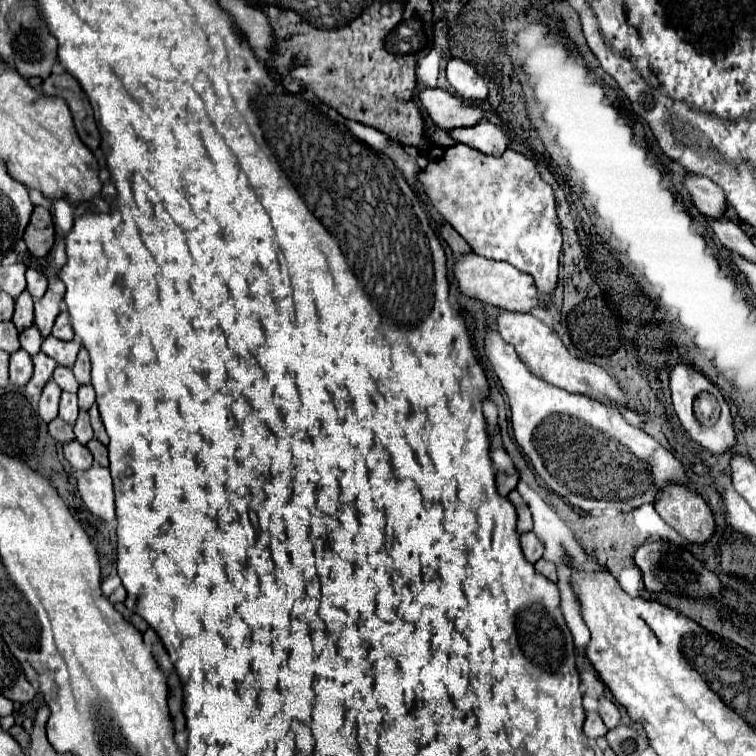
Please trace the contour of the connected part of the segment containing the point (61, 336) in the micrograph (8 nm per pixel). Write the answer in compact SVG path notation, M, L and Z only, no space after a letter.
M62 310L54 322L54 328L52 328L52 336L56 336L58 340L72 340L74 338L74 330L70 326L70 318L68 318L68 312Z

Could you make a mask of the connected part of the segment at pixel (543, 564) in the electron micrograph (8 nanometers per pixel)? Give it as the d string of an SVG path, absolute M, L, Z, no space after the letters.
M538 560L538 562L534 564L534 568L536 568L538 574L546 576L550 582L556 582L556 580L558 580L558 578L556 578L556 566L554 566L552 562L548 562L548 560Z

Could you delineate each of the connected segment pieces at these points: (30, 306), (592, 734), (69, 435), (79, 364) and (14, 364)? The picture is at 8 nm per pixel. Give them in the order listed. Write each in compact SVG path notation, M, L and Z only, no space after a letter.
M26 290L16 300L16 310L14 310L12 322L16 324L18 332L30 328L32 322L34 322L34 302L32 302L32 298L30 298L30 294Z
M588 712L586 714L586 724L584 724L584 734L590 738L590 740L596 740L600 736L604 736L608 732L608 728L604 726L602 718L598 716L598 712Z
M54 418L54 420L48 424L48 430L50 430L50 434L52 434L52 438L54 438L56 442L66 444L66 442L72 442L72 440L74 440L72 426L66 424L66 422L62 422L60 418Z
M80 348L78 360L76 360L72 370L74 370L74 376L80 384L90 384L90 358L88 358L88 352L84 348Z
M18 350L10 356L10 382L14 386L26 386L32 378L32 358L24 350Z

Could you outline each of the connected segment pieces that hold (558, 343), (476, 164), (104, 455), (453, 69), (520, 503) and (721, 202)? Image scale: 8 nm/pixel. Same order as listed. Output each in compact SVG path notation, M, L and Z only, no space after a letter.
M500 310L496 316L496 324L498 324L498 332L500 336L512 344L520 356L520 360L528 366L528 370L532 374L536 374L538 378L564 388L568 392L578 392L578 394L586 394L586 392L594 392L600 396L606 396L608 400L624 406L626 404L626 392L618 386L618 382L614 382L614 376L606 374L606 370L602 370L596 364L590 364L582 358L576 358L574 354L568 352L568 348L562 344L562 340L552 332L552 328L548 328L544 322L540 322L538 318L534 318L532 314L520 314L520 312L506 312Z
M454 144L454 146L446 148L440 158L430 160L428 166L418 172L418 180L420 180L420 184L422 184L424 192L426 192L426 196L430 198L432 206L434 206L434 208L444 216L444 220L470 244L472 252L478 254L478 256L492 258L492 260L504 260L504 262L512 264L514 268L518 268L520 272L530 274L530 276L534 278L534 282L536 282L538 296L542 298L542 300L540 300L540 306L546 308L546 304L550 302L550 296L552 296L552 292L554 292L554 288L556 288L556 284L558 284L558 264L560 264L558 260L560 260L560 252L562 252L562 234L560 234L560 226L558 226L558 218L556 218L556 204L554 204L552 188L540 178L538 170L536 170L536 164L534 164L532 160L528 160L526 156L514 152L514 150L506 150L502 156L486 156L486 154L482 154L482 152L476 152L476 150L466 148L466 146L462 146L462 144Z
M92 438L86 446L88 446L88 450L92 452L92 456L94 456L94 460L96 460L98 464L108 466L108 450L106 450L104 444L100 444L96 438Z
M450 60L446 66L446 78L454 92L464 100L484 100L488 96L488 86L484 78L478 76L476 70L464 60Z
M512 490L510 494L508 494L508 498L510 498L510 502L514 504L514 508L516 508L516 514L518 514L518 524L516 524L516 530L518 530L518 534L524 534L524 532L530 532L532 530L532 514L530 514L530 508L528 508L528 504L520 498L520 494L516 492L516 490Z
M686 172L686 178L682 180L682 186L692 196L692 202L700 210L700 214L710 218L722 218L726 208L726 198L722 194L722 188L714 184L710 178L702 174Z

